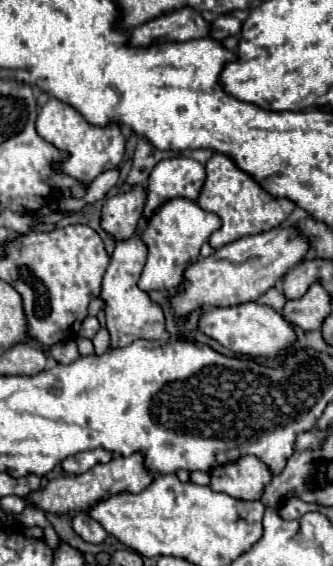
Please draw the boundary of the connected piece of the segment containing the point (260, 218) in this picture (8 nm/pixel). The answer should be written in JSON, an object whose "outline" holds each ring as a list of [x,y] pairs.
{"outline":[[[221,153],[211,155],[211,159],[205,165],[205,171],[207,171],[207,179],[197,197],[197,205],[201,209],[211,211],[221,217],[221,227],[215,233],[211,233],[211,237],[209,237],[209,245],[213,249],[223,247],[231,241],[237,241],[241,237],[265,233],[273,227],[279,227],[289,217],[289,213],[295,209],[293,201],[269,195],[247,173],[243,173],[229,157],[221,155]]]}

